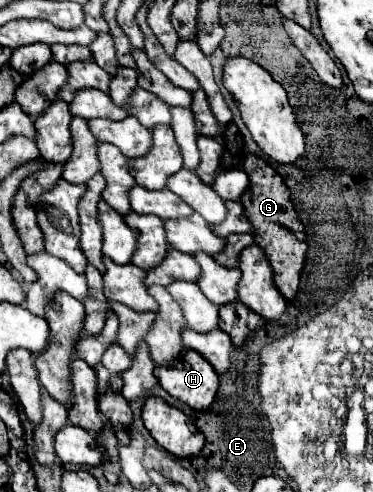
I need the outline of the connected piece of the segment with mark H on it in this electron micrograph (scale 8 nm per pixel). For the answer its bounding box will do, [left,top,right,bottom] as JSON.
[156,350,220,410]

